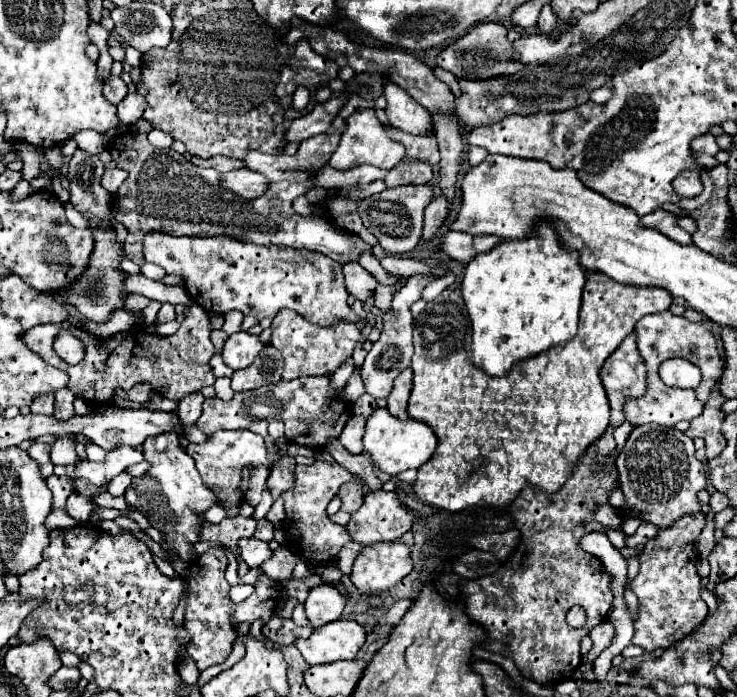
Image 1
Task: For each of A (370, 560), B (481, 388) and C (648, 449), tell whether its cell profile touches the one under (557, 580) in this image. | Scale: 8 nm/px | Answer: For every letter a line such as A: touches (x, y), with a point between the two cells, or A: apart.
A: apart
B: touches (565, 480)
C: touches (617, 473)

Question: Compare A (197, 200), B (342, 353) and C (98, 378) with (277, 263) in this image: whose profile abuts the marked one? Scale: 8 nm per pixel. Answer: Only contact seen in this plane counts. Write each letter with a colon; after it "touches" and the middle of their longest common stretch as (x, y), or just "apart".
A: touches (277, 244)
B: touches (313, 322)
C: touches (201, 306)

